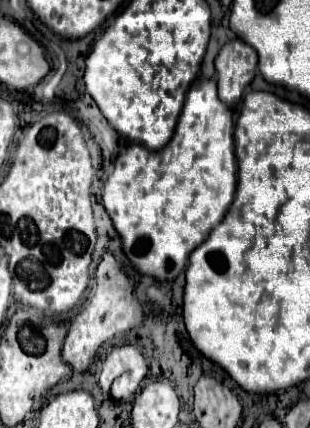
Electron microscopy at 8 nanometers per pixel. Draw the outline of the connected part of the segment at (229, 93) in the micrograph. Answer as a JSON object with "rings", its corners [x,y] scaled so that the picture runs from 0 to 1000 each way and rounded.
{"rings":[[[755,86],[710,114],[690,152],[703,227],[716,231],[716,241],[755,250],[826,175],[832,129],[819,110]]]}

